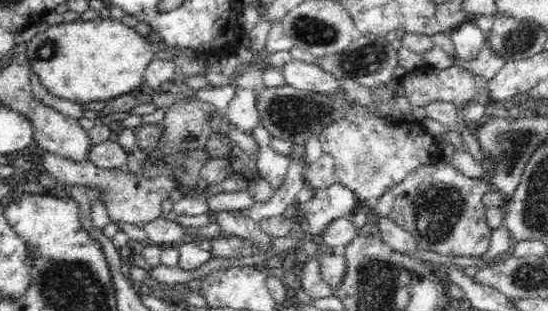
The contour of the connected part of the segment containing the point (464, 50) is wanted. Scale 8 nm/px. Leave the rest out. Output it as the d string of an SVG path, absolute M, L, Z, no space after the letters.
M467 21L450 31L449 34L457 57L460 57L465 65L470 61L476 61L485 43L485 33L476 24Z

